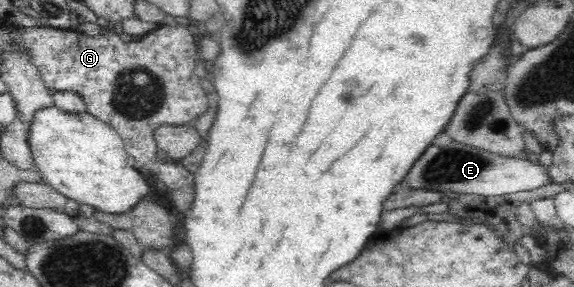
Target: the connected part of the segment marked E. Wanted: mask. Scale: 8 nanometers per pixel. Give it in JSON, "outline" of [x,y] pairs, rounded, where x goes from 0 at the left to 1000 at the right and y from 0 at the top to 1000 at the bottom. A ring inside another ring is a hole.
{"outline":[[[794,491],[779,512],[763,512],[763,502],[754,498],[718,575],[706,627],[718,655],[767,662],[784,679],[828,672],[845,686],[878,683],[887,672],[927,666],[963,638],[958,606],[962,561],[963,537],[951,519],[937,540],[937,561],[923,561],[916,537],[880,547],[859,526],[817,512]]]}

